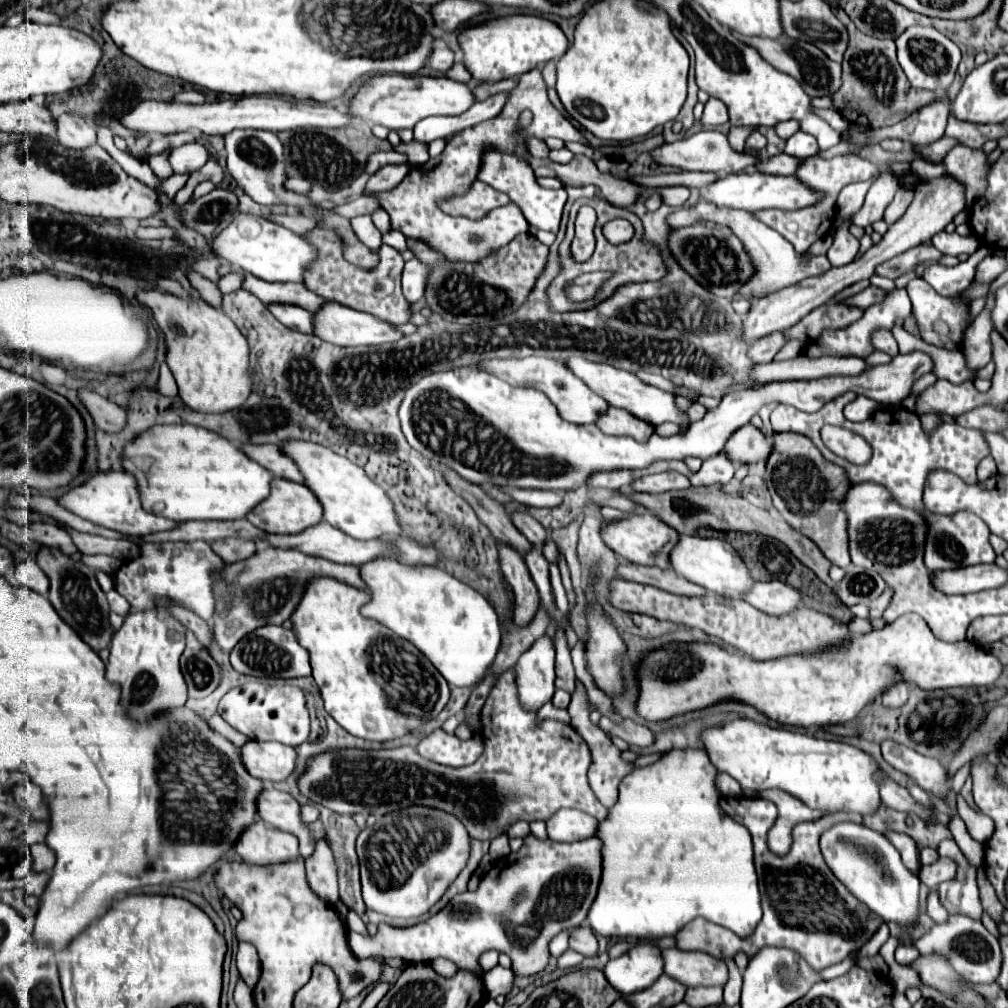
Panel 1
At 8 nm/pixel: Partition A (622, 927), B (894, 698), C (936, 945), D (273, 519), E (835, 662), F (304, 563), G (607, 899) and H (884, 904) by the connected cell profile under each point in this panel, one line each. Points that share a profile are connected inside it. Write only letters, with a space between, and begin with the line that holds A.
A G
B
C
D
E
F
H

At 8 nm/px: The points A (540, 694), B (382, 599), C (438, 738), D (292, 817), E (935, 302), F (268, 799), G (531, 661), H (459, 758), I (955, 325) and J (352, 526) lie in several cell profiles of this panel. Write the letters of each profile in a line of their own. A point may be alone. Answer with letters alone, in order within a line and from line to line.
A G
B
C H
D F
E I
J

